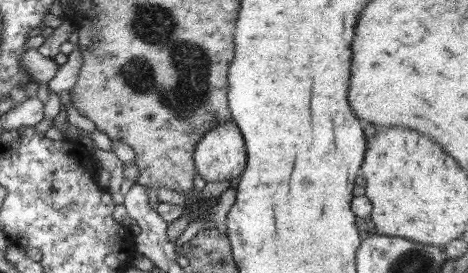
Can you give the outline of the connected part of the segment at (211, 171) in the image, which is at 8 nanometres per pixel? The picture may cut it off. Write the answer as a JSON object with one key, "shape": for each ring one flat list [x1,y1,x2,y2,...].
{"shape":[[233,118,202,135,194,150,194,165,200,184,240,177,246,167,246,146]]}

